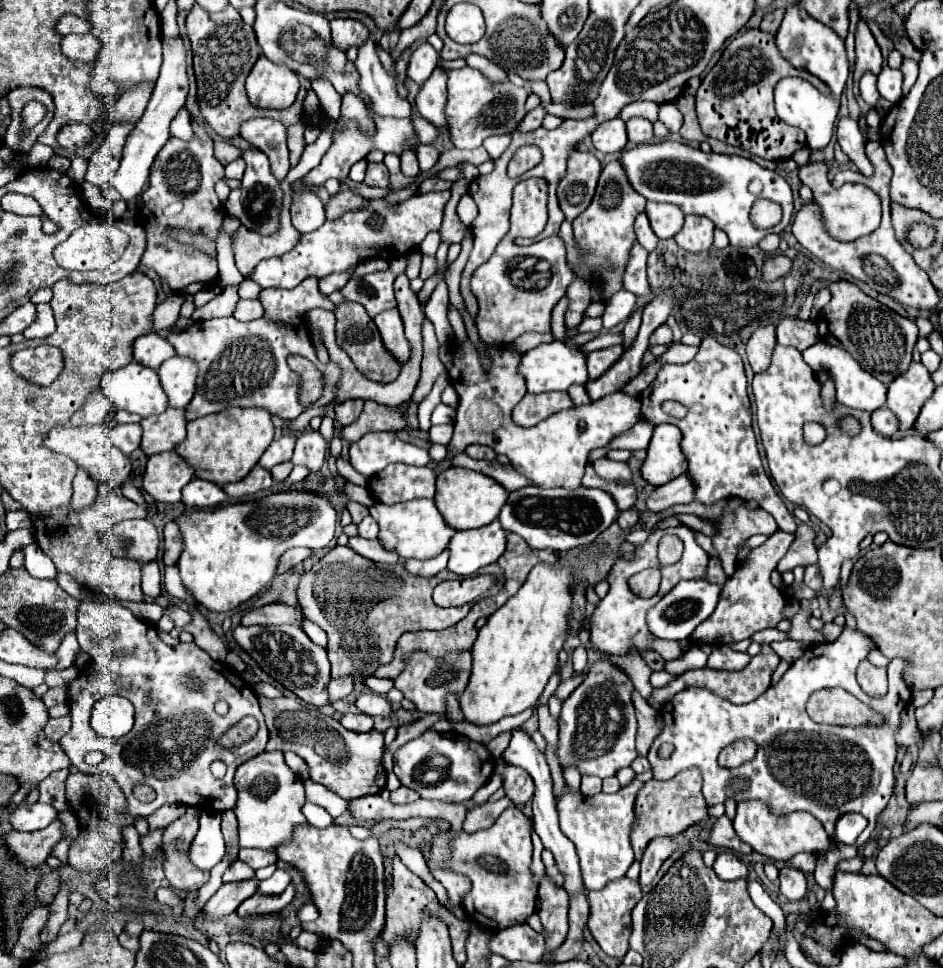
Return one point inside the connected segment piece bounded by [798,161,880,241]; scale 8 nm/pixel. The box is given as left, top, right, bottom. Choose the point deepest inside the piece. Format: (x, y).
(853, 210)

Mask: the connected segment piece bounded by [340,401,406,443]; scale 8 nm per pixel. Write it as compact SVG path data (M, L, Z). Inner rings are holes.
M366 401L358 421L342 427L340 433L346 441L354 443L370 431L400 431L404 427L406 427L406 419L402 407L388 407L376 401Z

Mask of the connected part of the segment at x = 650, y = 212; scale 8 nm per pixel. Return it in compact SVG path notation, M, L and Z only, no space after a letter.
M646 203L646 215L658 239L674 237L684 225L684 213L672 203Z

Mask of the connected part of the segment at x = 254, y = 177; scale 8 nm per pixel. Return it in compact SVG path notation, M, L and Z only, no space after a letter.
M250 147L242 153L242 159L246 161L246 173L244 173L242 185L238 189L230 191L230 197L224 203L226 213L232 217L238 217L244 227L254 229L262 235L270 235L278 229L278 213L280 213L280 205L282 205L280 181L276 181L274 175L270 173L268 157L262 151Z

